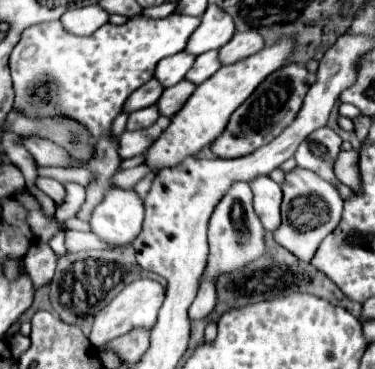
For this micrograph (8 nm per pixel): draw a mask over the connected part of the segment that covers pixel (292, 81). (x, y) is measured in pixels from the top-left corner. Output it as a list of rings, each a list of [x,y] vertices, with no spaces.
[[[288,64],[278,72],[270,74],[254,94],[230,116],[226,130],[210,144],[210,150],[218,158],[240,158],[244,154],[252,154],[260,146],[268,144],[274,136],[278,136],[292,122],[298,110],[302,108],[304,96],[310,90],[314,80],[310,80],[310,72],[304,66]]]

